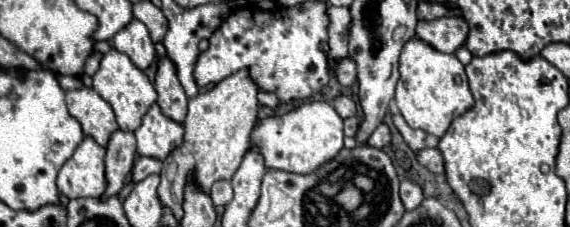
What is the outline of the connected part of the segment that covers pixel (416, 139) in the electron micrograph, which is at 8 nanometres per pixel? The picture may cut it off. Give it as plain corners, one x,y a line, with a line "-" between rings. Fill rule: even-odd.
396,112
392,114
392,122
394,126
398,128
398,132
402,134
404,142
412,148
412,150
422,150
422,148
436,148
438,146
438,138
436,136
430,136
428,132
424,130
414,130
406,124
406,120

